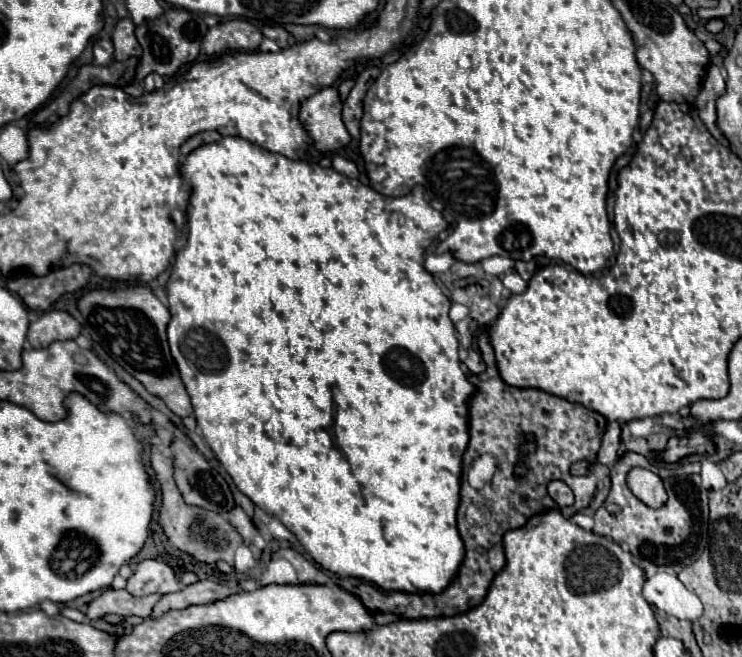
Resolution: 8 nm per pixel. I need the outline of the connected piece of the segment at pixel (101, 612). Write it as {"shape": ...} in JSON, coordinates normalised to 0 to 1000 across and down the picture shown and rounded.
{"shape":[[[143,898],[137,907],[121,916],[116,938],[121,944],[140,944],[143,935],[164,935],[164,938],[189,938],[199,941],[210,919],[210,904],[183,910],[173,898]]]}

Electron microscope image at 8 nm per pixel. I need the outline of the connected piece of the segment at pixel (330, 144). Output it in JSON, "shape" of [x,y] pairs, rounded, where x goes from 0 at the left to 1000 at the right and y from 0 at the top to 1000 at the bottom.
{"shape":[[[453,134],[429,137],[423,146],[407,152],[402,180],[431,231],[458,228],[472,216],[472,204],[461,186],[461,155]]]}

